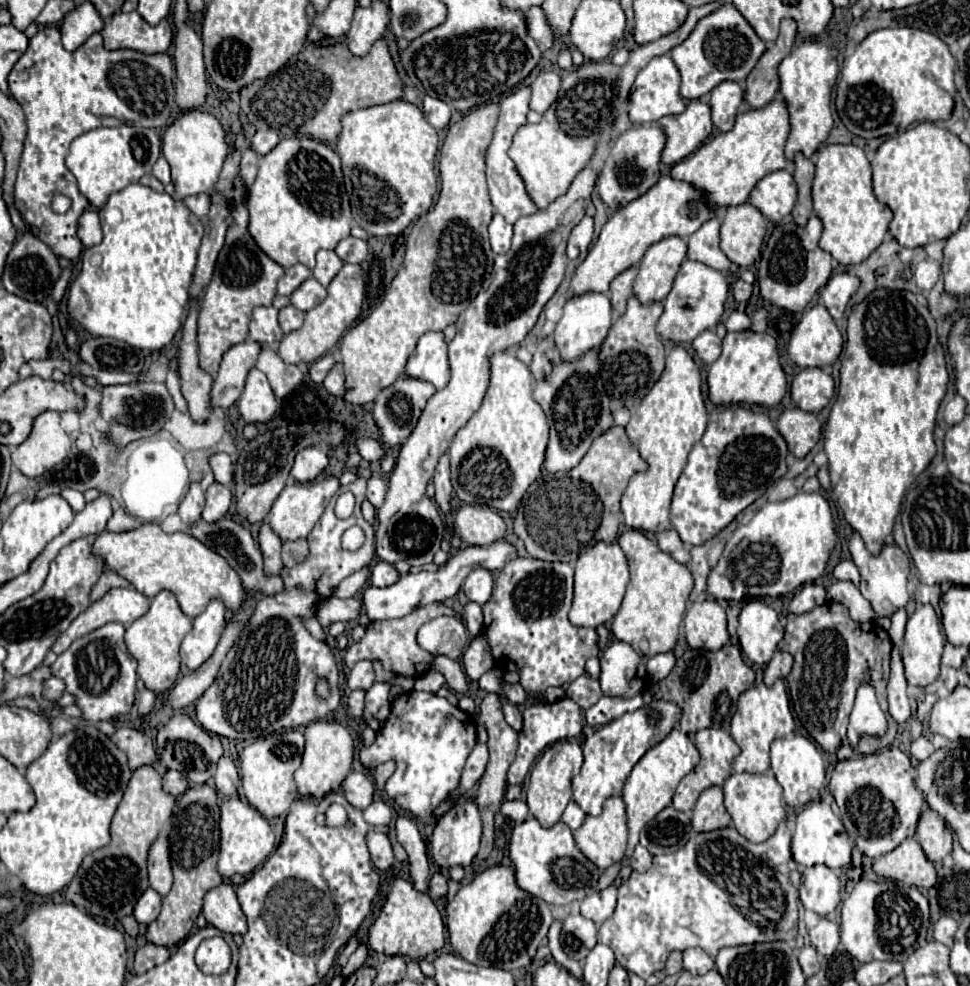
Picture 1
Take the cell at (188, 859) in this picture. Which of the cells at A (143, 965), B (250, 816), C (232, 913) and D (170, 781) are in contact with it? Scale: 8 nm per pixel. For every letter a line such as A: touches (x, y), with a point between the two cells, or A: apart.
A: touches (160, 945)
B: touches (218, 842)
C: touches (207, 891)
D: touches (184, 792)

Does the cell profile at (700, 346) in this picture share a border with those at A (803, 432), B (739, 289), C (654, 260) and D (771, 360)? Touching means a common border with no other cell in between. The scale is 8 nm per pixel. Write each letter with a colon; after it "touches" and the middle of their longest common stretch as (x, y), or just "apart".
A: apart
B: apart
C: apart
D: touches (719, 355)

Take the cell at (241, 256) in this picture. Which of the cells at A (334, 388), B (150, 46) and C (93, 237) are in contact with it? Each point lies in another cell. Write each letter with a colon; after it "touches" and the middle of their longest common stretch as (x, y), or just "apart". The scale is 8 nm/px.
A: apart
B: apart
C: apart

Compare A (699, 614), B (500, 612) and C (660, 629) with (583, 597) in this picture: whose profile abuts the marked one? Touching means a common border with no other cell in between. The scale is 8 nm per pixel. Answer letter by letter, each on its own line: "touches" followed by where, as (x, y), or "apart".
A: apart
B: touches (571, 604)
C: touches (629, 577)

